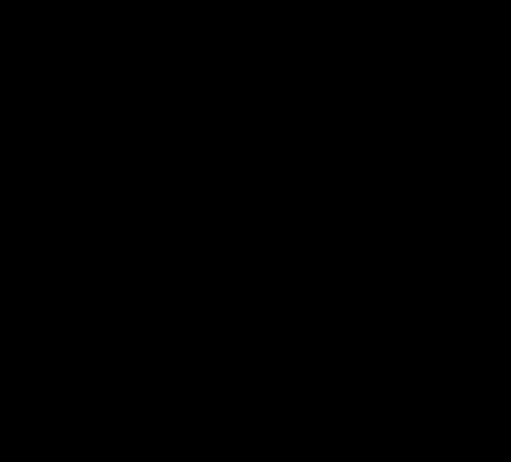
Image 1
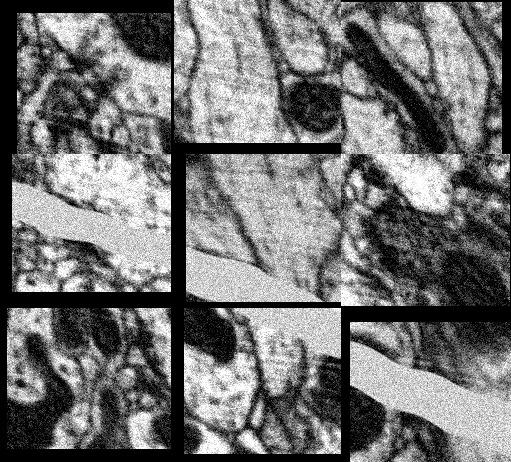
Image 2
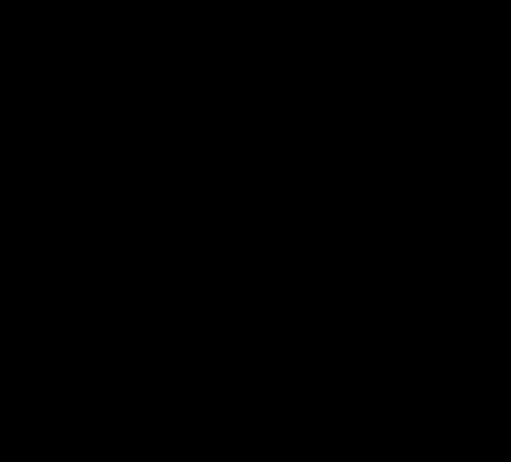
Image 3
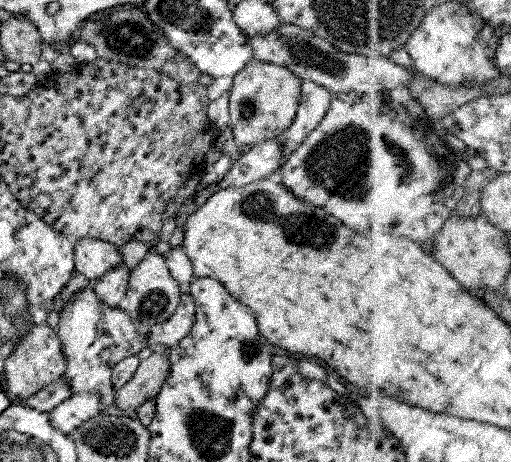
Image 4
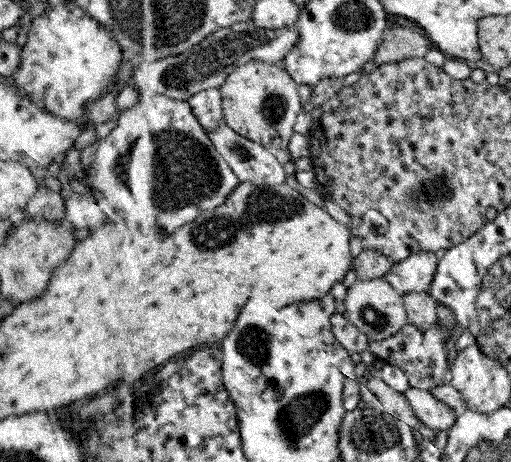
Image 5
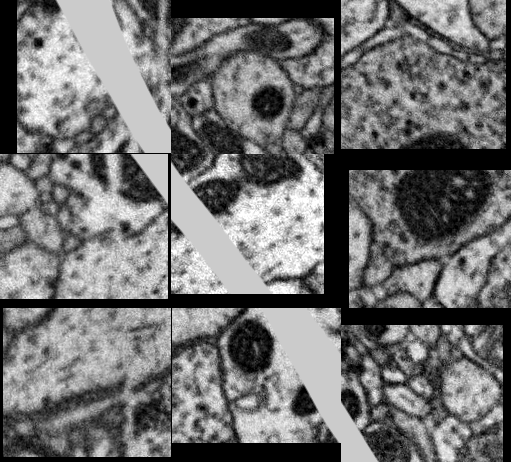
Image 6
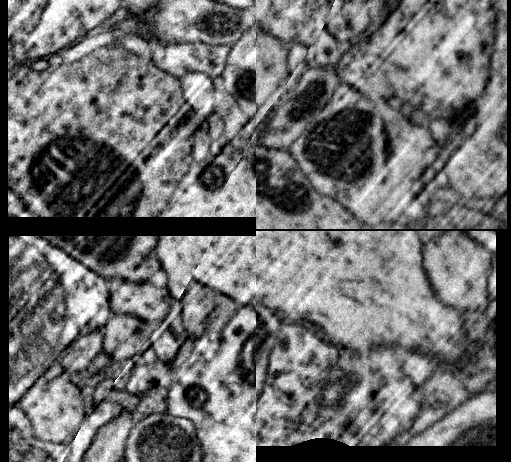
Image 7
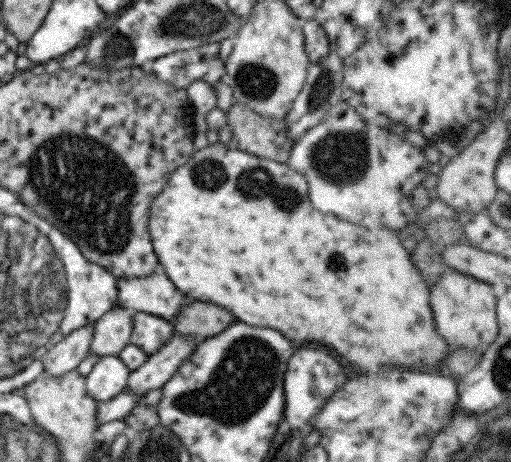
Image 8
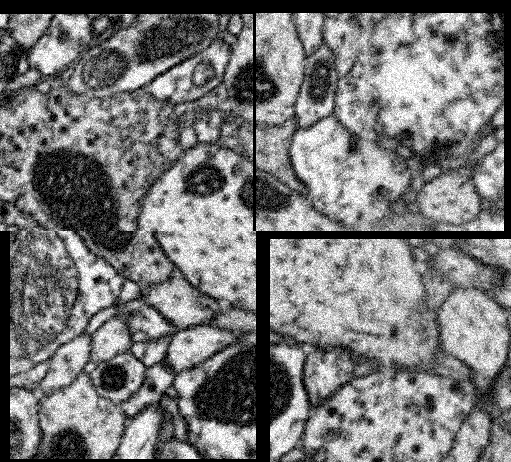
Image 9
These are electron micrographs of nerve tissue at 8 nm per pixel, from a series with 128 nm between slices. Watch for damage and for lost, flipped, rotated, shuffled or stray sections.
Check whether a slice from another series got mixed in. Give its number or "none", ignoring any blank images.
2

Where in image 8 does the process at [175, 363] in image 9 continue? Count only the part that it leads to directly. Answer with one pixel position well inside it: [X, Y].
[154, 373]

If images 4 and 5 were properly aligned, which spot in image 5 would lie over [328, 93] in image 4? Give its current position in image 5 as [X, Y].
[193, 101]

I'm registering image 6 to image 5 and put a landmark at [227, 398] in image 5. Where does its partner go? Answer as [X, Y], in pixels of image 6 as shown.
[227, 394]

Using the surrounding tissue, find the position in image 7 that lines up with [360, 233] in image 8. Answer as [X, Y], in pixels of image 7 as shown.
[363, 219]

